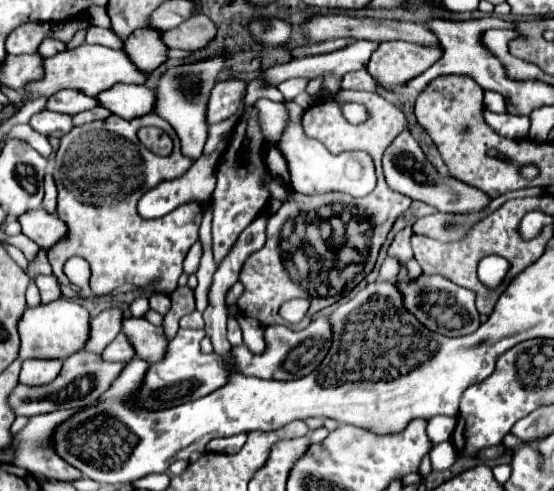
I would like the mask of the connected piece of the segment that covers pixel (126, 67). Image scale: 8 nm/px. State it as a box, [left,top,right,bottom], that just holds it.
[23,44,145,106]

